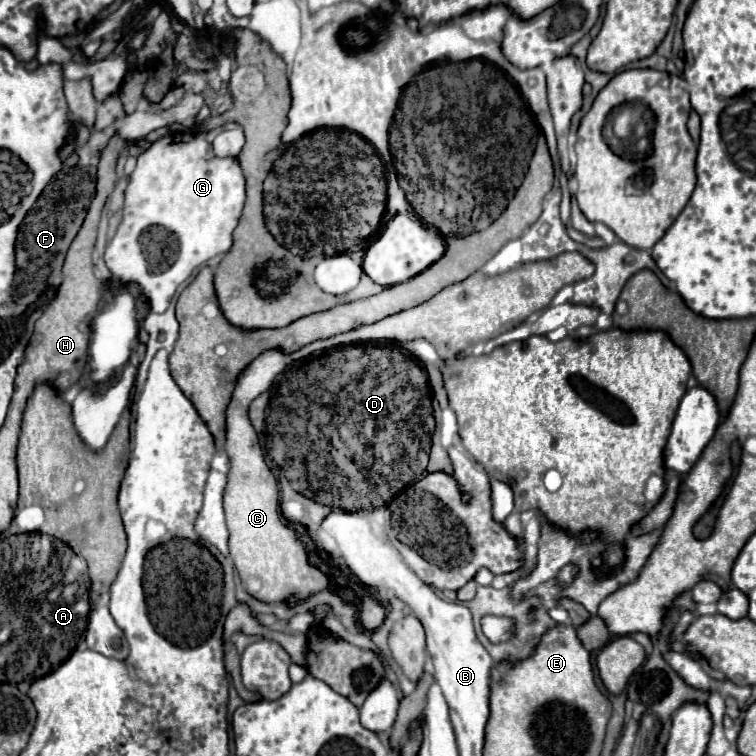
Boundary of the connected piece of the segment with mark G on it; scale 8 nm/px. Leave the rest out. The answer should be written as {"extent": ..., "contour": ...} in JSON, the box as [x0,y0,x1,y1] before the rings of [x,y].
{"extent":[105,137,245,313],"contour":[[[163,137],[137,157],[137,167],[125,189],[123,221],[105,251],[105,263],[113,277],[121,283],[135,281],[149,299],[153,313],[165,313],[177,287],[187,281],[199,265],[231,249],[233,231],[245,205],[245,177],[235,157],[209,157],[203,161],[165,159],[165,143],[169,143],[169,139]]]}

